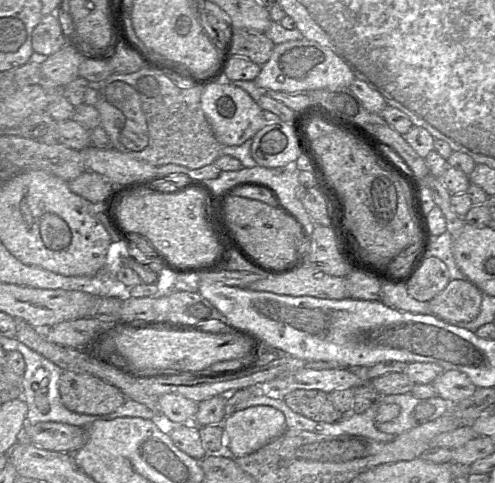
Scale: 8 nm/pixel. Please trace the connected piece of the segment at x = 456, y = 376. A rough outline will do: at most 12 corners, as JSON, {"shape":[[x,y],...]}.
{"shape":[[446,370],[432,386],[437,396],[456,404],[476,386],[458,370]]}

